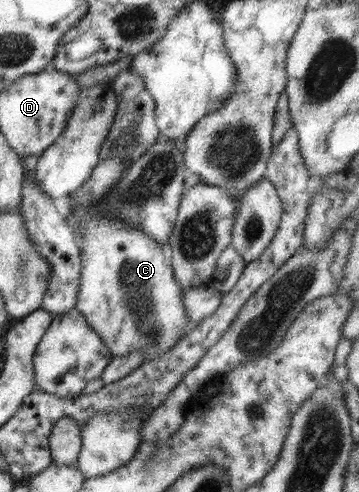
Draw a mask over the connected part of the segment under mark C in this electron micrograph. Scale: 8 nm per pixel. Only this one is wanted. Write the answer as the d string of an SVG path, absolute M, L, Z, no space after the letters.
M110 149L103 150L90 178L70 195L70 215L66 219L75 226L76 234L81 238L81 251L83 252L79 280L80 292L78 292L75 310L84 316L88 326L99 335L113 357L128 357L133 350L141 350L146 359L145 362L148 362L174 348L175 344L188 335L191 326L186 320L186 312L182 306L182 286L173 275L169 258L164 256L161 246L151 239L142 227L131 227L116 217L111 219L101 215L93 207L105 199L134 161L121 159L108 151Z

